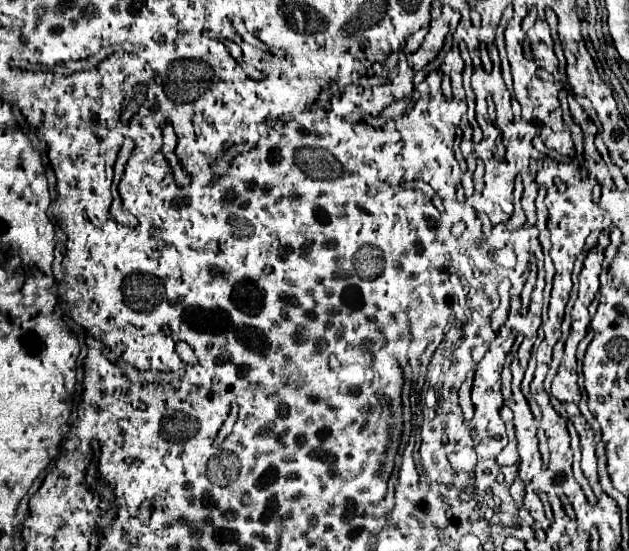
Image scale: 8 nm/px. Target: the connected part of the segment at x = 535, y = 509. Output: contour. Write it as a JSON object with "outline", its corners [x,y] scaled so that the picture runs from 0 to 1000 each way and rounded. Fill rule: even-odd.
{"outline":[[[839,866],[839,869],[835,871],[838,871],[835,873],[835,880],[843,880],[844,884],[839,886],[839,891],[836,891],[835,902],[830,907],[830,920],[836,924],[849,940],[849,956],[866,964],[876,949],[866,935],[865,920],[855,902],[854,886],[851,886],[852,882],[846,877],[849,875],[846,873],[847,869],[841,869]]]}

